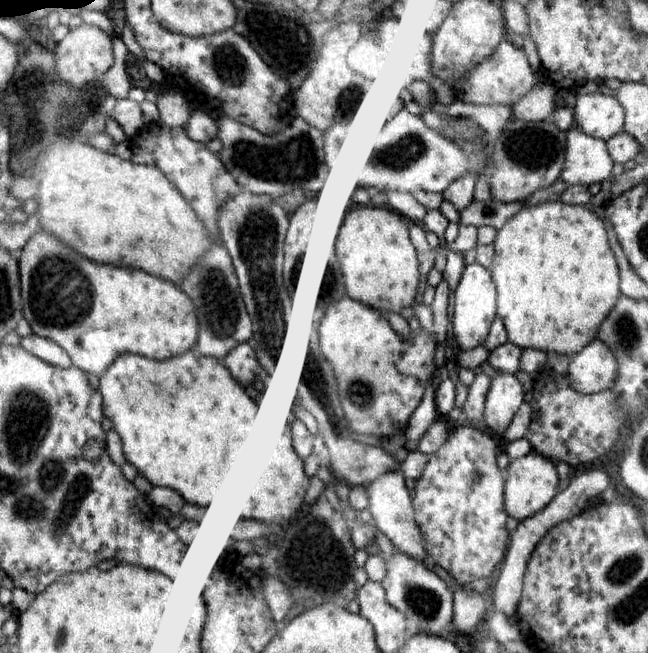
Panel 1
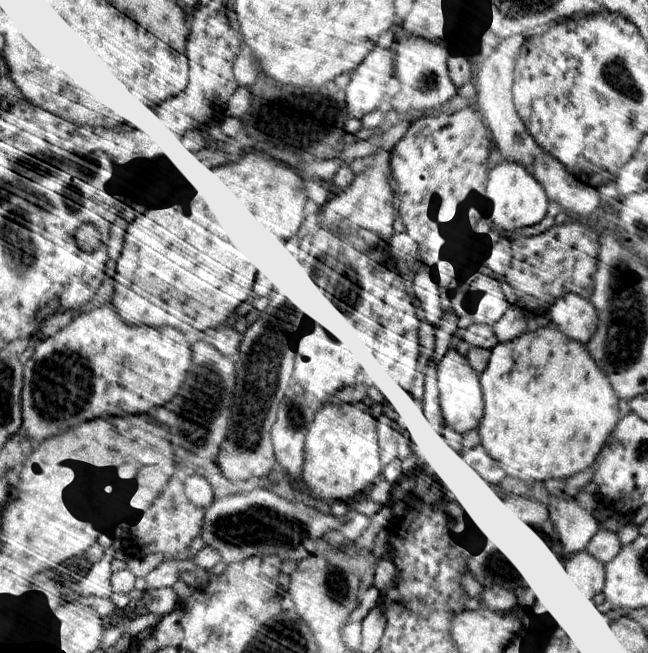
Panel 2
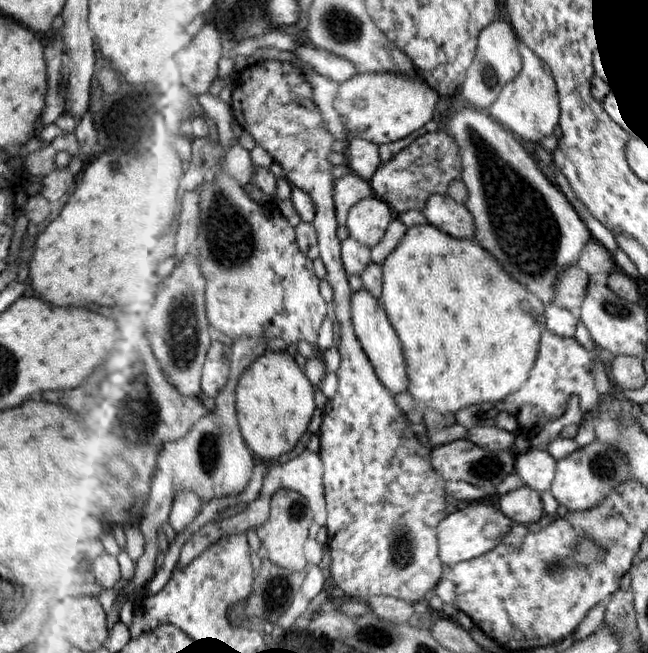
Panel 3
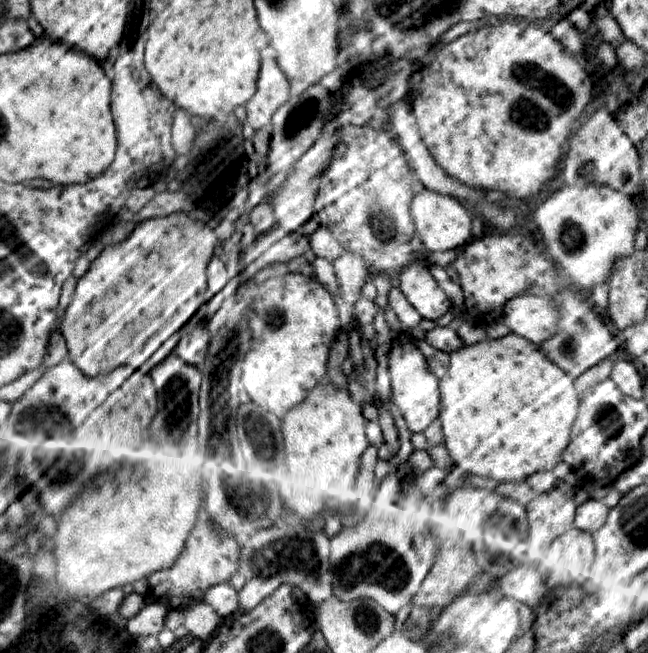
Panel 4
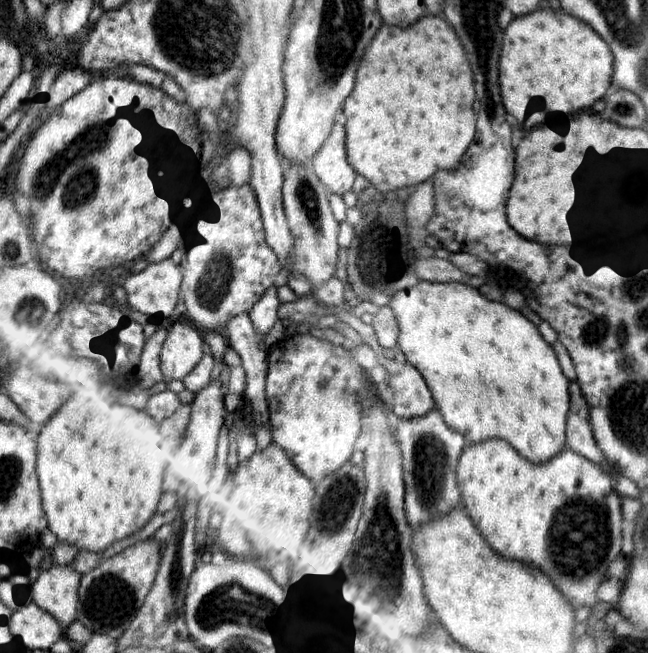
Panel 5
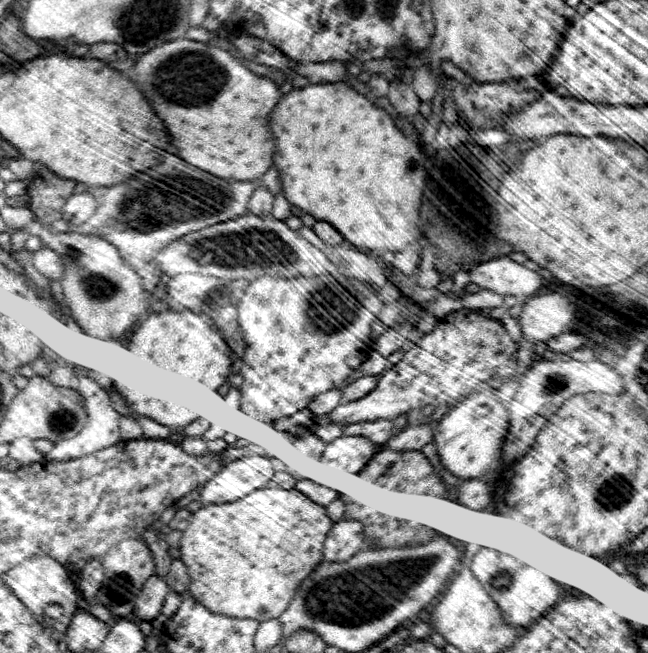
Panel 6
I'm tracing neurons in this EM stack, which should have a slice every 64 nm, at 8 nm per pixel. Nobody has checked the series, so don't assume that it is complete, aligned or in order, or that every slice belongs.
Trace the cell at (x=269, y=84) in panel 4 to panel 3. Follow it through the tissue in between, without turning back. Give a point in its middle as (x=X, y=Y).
(x=198, y=65)

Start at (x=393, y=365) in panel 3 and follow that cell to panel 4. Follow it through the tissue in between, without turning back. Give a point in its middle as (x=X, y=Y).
(x=416, y=386)

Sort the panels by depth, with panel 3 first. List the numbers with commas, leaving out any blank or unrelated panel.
3, 6, 2, 1, 4, 5

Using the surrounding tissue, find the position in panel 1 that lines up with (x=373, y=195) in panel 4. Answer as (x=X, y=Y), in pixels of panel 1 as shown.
(x=472, y=513)

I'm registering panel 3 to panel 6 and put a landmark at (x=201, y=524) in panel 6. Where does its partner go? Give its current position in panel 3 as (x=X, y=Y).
(x=423, y=393)

